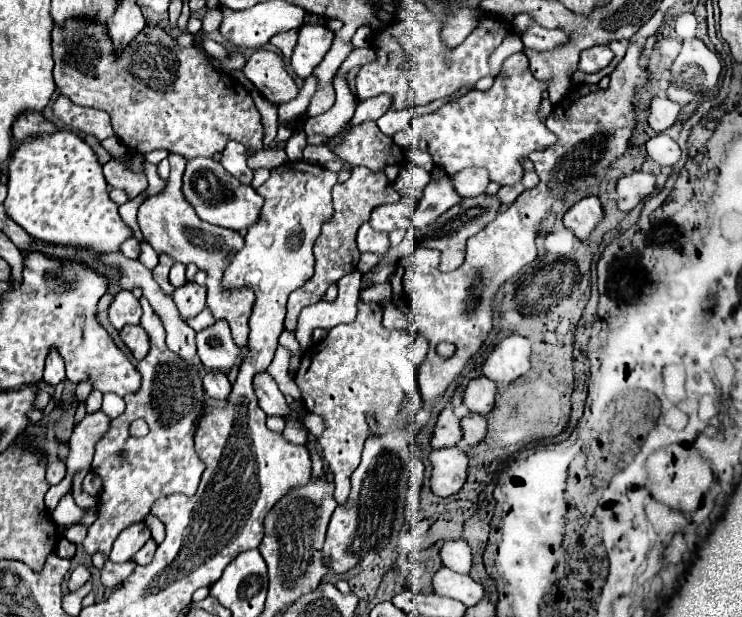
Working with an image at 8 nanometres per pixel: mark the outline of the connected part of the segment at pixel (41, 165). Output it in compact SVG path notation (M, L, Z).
M71 130L19 142L11 152L7 176L5 212L33 238L97 252L117 252L121 242L133 236L117 212L119 206L109 198L95 152Z

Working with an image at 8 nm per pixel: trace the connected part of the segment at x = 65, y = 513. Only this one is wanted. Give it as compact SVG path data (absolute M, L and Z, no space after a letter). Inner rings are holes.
M69 490L57 504L57 508L51 512L51 518L53 522L59 522L59 524L73 524L73 522L79 522L79 518L83 516L85 510L81 510L75 500L73 500L73 492Z

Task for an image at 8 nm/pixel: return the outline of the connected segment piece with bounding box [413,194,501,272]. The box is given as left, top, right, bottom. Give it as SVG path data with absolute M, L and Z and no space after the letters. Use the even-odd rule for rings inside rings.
M479 194L475 198L463 198L459 204L455 204L455 208L449 208L443 216L439 216L439 220L435 220L435 224L429 224L421 230L415 228L413 230L415 244L439 250L441 252L439 270L441 272L451 272L465 260L465 242L467 242L467 238L481 232L491 220L495 220L499 208L501 208L501 202L499 202L497 196Z

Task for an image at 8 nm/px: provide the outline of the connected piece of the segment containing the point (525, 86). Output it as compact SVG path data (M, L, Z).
M517 52L503 62L499 76L489 90L471 90L459 100L443 105L437 112L417 118L421 124L421 140L427 144L427 152L435 166L449 176L469 166L481 166L489 170L493 182L519 182L523 176L519 160L555 142L555 136L547 132L537 116L543 90L547 90L547 84L531 74L527 56Z

